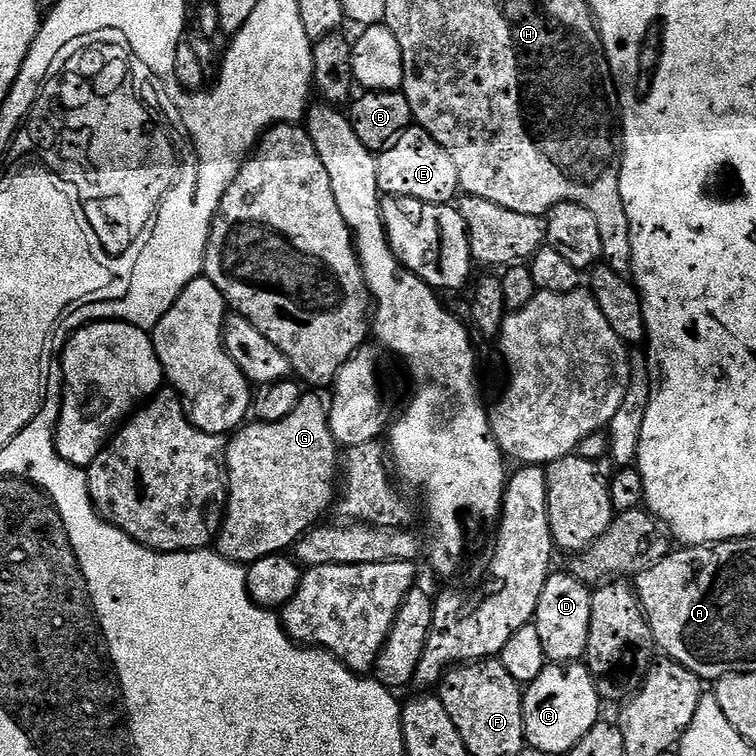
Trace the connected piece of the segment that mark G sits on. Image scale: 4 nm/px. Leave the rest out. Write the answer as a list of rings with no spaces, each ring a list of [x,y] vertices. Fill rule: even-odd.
[[[308,390],[303,393],[298,402],[298,406],[294,408],[293,413],[289,414],[287,418],[282,418],[282,422],[270,422],[265,424],[263,422],[248,422],[243,425],[227,441],[226,444],[226,497],[228,496],[228,517],[224,520],[224,525],[221,526],[220,532],[218,528],[218,535],[214,540],[215,551],[220,555],[225,556],[227,560],[232,560],[235,564],[249,565],[253,564],[258,558],[266,558],[267,556],[278,556],[287,553],[289,549],[295,545],[296,541],[304,535],[310,528],[317,527],[320,515],[327,510],[328,507],[333,507],[334,497],[337,495],[338,488],[338,456],[336,460],[336,451],[338,445],[335,438],[332,437],[330,430],[330,422],[328,421],[328,410],[330,407],[329,401],[324,400],[319,396],[319,391]]]

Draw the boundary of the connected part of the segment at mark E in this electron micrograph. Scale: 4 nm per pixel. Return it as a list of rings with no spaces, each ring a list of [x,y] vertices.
[[[419,126],[407,128],[385,152],[376,156],[378,186],[384,196],[405,196],[418,198],[427,204],[452,204],[460,192],[458,170],[454,161],[426,130]]]

